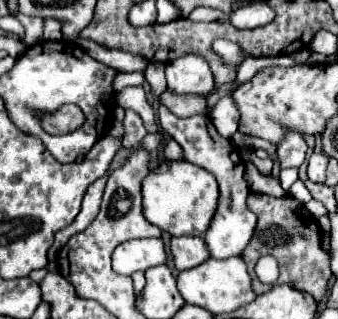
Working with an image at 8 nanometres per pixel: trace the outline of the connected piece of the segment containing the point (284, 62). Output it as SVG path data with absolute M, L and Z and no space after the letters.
M281 56L281 58L247 58L245 62L243 62L243 66L241 66L241 70L237 70L237 78L235 78L235 84L239 86L239 84L245 84L249 78L253 78L261 68L265 68L265 66L283 66L283 68L287 68L287 66L295 66L295 64L299 64L299 62L295 62L293 58L289 58L289 56Z

